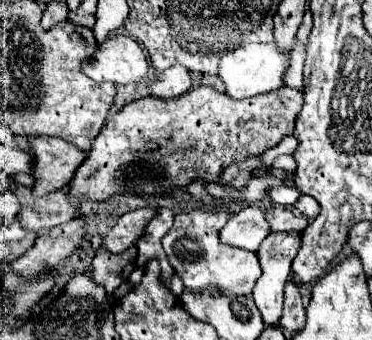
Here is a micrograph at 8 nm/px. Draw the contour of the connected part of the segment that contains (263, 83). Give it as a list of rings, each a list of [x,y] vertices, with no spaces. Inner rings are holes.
[[[274,41],[272,43],[248,43],[230,51],[226,57],[222,57],[218,77],[224,81],[226,93],[230,97],[248,99],[248,97],[278,89],[282,85],[286,65],[288,65],[288,53],[284,53]]]

